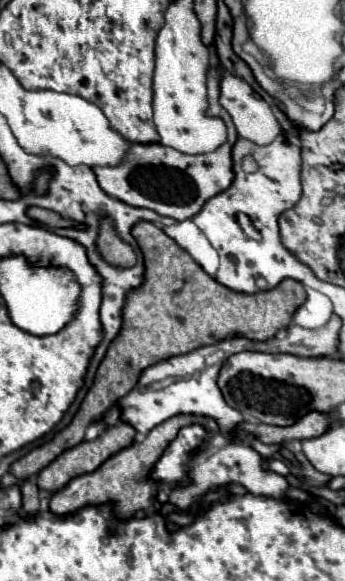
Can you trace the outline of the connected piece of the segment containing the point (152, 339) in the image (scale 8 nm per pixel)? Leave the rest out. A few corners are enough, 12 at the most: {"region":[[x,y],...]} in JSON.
{"region":[[152,222],[144,284],[74,420],[70,448],[148,366],[226,338],[270,340],[306,300],[240,294]]}

